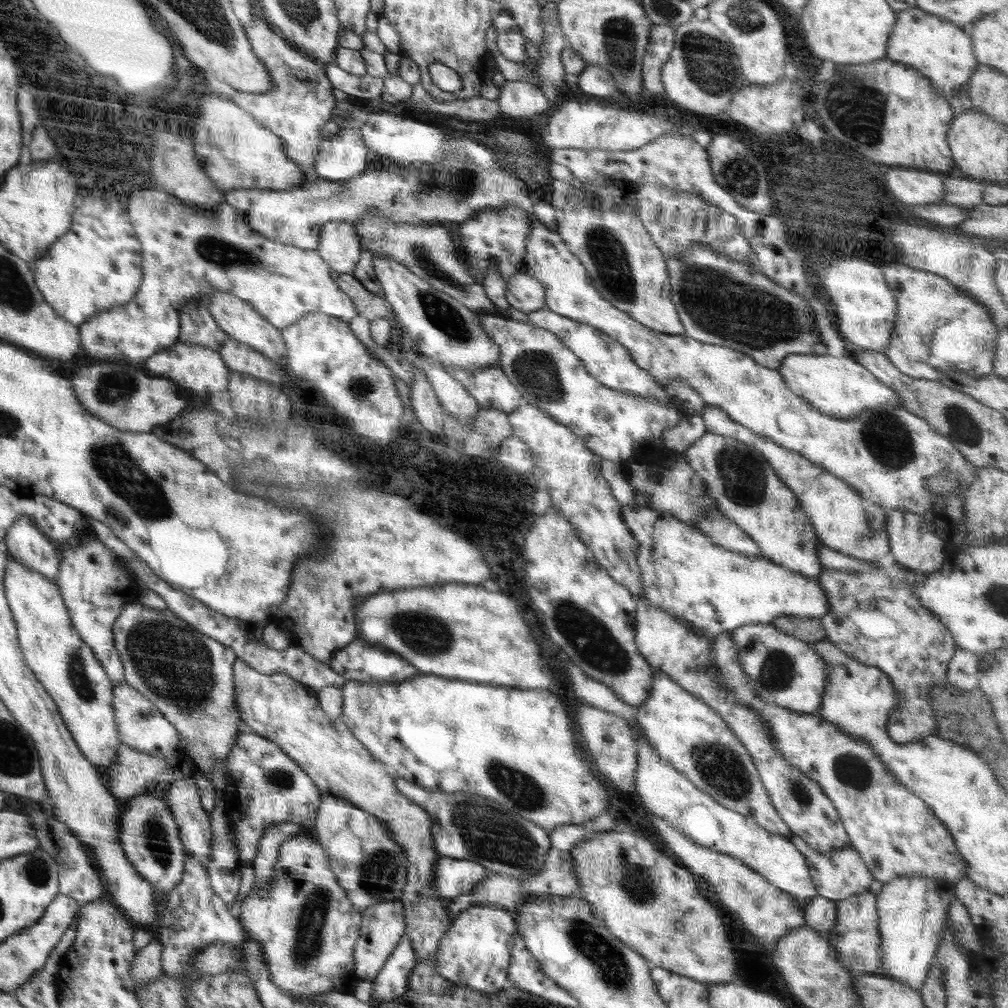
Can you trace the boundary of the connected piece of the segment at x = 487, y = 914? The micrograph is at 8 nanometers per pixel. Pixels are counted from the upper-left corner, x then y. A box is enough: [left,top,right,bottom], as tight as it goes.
[430,903,516,994]

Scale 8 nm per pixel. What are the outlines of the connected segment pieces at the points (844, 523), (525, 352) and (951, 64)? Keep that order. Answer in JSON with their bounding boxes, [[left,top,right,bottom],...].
[[700,406,890,563],[478,313,682,462],[885,7,979,97]]

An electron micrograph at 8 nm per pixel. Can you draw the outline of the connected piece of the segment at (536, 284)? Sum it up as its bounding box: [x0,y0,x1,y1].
[505,264,546,313]

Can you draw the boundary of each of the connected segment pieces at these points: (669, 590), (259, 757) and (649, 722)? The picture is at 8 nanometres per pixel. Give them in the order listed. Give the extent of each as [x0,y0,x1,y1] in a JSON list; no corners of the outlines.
[[623,507,828,638],[224,729,322,866],[635,669,792,837]]

